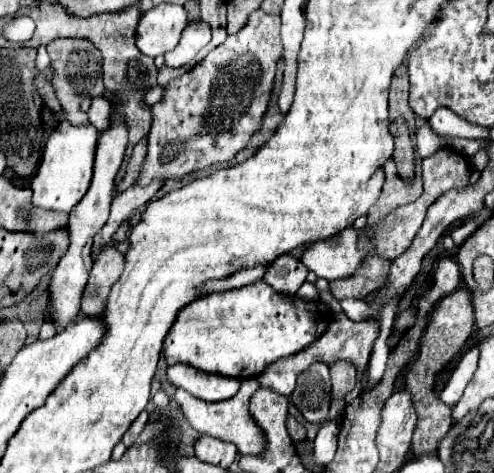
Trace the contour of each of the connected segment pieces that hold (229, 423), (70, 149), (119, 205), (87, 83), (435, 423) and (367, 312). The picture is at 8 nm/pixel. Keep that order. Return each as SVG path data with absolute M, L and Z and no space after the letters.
M244 379L240 391L232 399L226 399L226 401L208 403L208 401L202 401L198 397L192 397L184 389L178 389L174 399L182 407L186 421L198 433L212 435L212 437L218 437L218 439L224 439L224 441L232 441L242 455L260 455L260 451L264 451L264 431L260 431L260 427L254 425L254 419L252 419L252 415L248 411L250 397L252 397L252 393L256 389L258 389L258 381L256 379Z
M60 119L58 127L52 131L52 135L46 141L42 161L32 179L32 191L34 191L32 203L36 203L36 207L66 211L66 213L72 211L72 207L84 197L84 193L90 187L98 135L100 133L92 123L78 127L72 125L68 119Z
M156 179L152 183L148 183L146 187L140 185L132 185L122 193L116 193L116 197L112 199L112 207L110 207L110 219L106 221L106 225L96 233L94 243L110 243L114 231L120 227L120 223L124 219L128 219L138 207L146 205L154 193L164 185L164 181Z
M56 39L48 43L48 55L52 61L52 67L56 69L56 79L54 79L54 91L62 103L64 111L70 111L70 119L76 123L78 117L82 115L80 103L84 97L96 97L104 95L104 85L102 85L102 55L88 39Z
M458 289L452 295L444 297L430 317L430 325L426 327L426 333L420 341L420 351L406 375L406 389L412 393L412 401L418 411L418 429L412 439L412 451L416 457L424 453L434 453L438 447L438 441L452 427L452 407L448 407L446 403L440 403L440 397L434 393L434 377L438 371L446 367L448 361L456 357L456 353L470 337L472 327L474 327L474 305L468 289Z
M344 299L340 301L340 307L342 307L342 313L352 321L360 321L374 315L374 309L370 309L364 301L356 301L356 299Z

